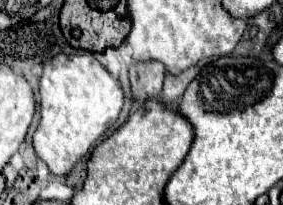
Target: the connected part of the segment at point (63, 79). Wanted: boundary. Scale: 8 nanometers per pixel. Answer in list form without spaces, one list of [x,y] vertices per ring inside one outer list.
[[[81,53],[81,55],[57,55],[51,61],[45,63],[43,75],[41,75],[41,121],[33,135],[33,147],[39,159],[43,159],[49,165],[49,171],[53,175],[67,175],[73,165],[99,141],[99,137],[119,119],[125,93],[119,83],[97,59],[93,53]]]

